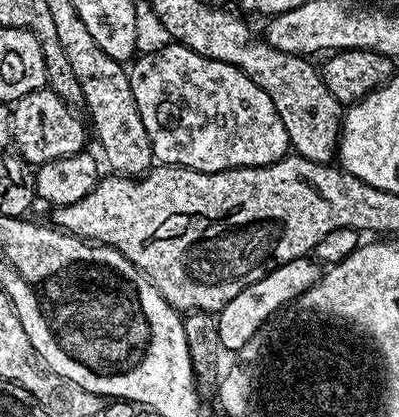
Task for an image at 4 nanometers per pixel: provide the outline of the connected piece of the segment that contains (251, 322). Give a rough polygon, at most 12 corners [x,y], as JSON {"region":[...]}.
{"region":[[306,257],[268,271],[216,312],[219,341],[247,339],[321,281]]}

